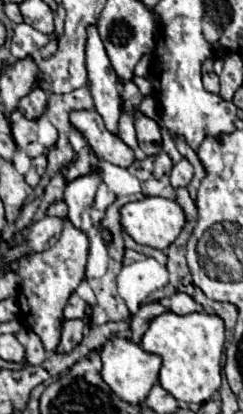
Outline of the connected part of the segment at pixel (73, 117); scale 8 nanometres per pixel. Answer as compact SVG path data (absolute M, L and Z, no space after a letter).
M80 109L70 113L70 123L84 135L86 143L94 151L94 155L102 161L108 161L118 167L130 167L134 161L132 149L128 149L120 137L114 137L104 125L102 117L98 117L96 109Z

